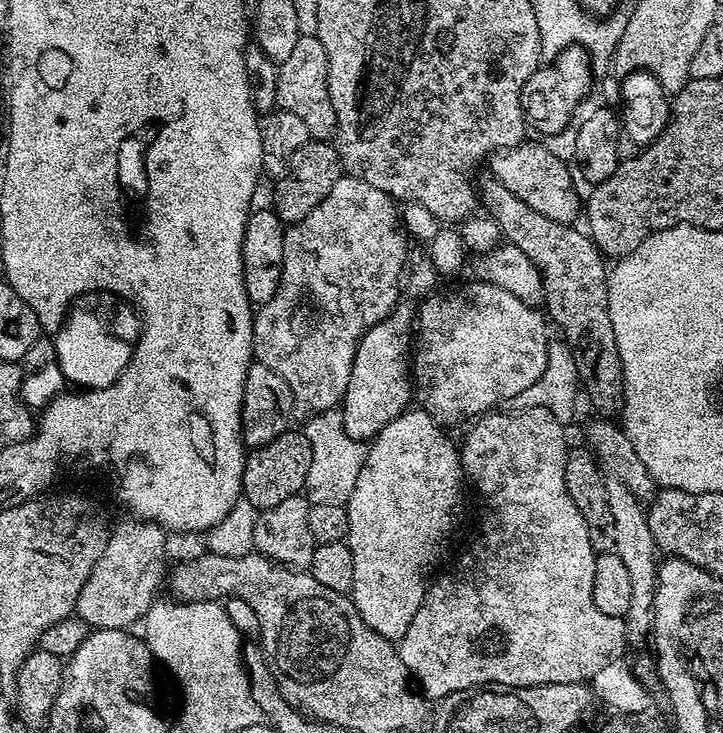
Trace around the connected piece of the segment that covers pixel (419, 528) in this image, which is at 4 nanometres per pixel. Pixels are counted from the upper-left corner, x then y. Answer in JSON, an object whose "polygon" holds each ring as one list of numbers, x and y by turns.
{"polygon":[[409,410,403,412,398,418,394,418,394,422,386,425,371,441,368,457,364,459,364,465,358,474,358,482,354,486,354,494,350,494,346,505,350,518,350,530,346,543,354,558,354,586,350,593,352,601,358,614,362,614,366,626,370,626,382,638,393,642,400,641,402,634,406,634,406,626,410,626,410,622,414,622,414,614,418,614,418,606,422,606,424,595,427,594,430,583,428,568,435,566,436,559,440,556,440,547,443,546,444,539,452,532,452,523,456,520,456,507,460,504,460,487,466,484,457,445,455,443,452,445,451,438,444,432,447,431,436,423,436,419,423,410]]}

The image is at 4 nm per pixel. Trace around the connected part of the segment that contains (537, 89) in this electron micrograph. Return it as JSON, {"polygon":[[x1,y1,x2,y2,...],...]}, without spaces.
{"polygon":[[564,48,554,57,553,68,541,66,536,75,530,77,522,90,522,110,527,123,532,124,544,136,556,136,572,120,576,107,588,96,592,88,592,60,585,48]]}

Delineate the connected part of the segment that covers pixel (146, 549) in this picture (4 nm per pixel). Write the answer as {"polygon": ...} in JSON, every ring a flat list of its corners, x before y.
{"polygon":[[127,518,111,529,105,550,78,596,75,615,91,629,127,629,143,619,168,572,165,529,155,521]]}

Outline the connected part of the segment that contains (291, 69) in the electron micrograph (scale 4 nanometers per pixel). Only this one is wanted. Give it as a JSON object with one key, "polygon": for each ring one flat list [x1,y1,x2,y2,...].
{"polygon":[[301,34,290,58,286,58,286,62,282,62,278,67,280,73,276,99,279,107,302,118,311,139,327,141,336,131,336,115,330,102,328,63,326,50,322,50,322,42,314,34]]}

